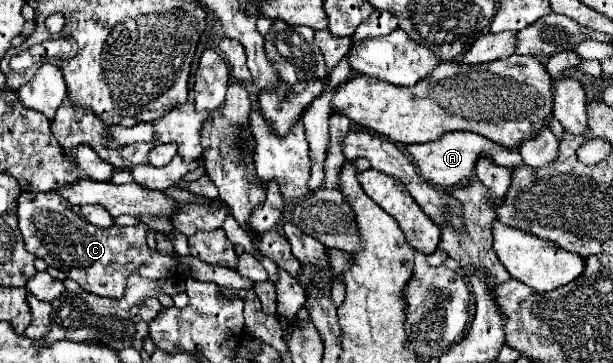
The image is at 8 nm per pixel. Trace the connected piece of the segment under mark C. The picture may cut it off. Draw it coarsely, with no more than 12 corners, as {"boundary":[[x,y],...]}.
{"boundary":[[21,192],[25,248],[83,290],[121,298],[145,224],[101,230],[59,192]]}

